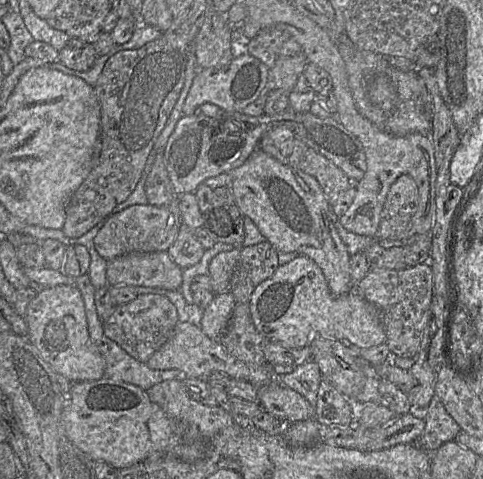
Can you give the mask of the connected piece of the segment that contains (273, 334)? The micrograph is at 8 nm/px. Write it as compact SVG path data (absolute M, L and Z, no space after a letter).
M298 255L261 282L248 301L252 322L268 341L286 348L301 348L316 337L339 340L348 346L367 349L385 342L386 333L378 308L354 289L335 296L321 268L310 258Z

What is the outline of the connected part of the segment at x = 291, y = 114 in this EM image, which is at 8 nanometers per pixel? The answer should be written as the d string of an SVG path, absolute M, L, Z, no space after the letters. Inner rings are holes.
M203 104L193 115L183 115L177 122L164 148L164 164L175 195L181 196L186 193L195 193L198 186L205 180L223 173L229 174L237 169L259 148L263 136L268 131L279 126L289 128L295 134L296 139L305 141L304 112L295 112L289 107L284 112L275 115L248 116L244 112L228 112L213 104Z

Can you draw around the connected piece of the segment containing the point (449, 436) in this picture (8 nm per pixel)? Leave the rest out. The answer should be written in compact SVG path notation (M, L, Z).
M434 396L424 411L415 411L411 406L410 413L425 419L425 428L420 436L424 450L434 453L444 443L454 440L462 429L450 416L441 400Z

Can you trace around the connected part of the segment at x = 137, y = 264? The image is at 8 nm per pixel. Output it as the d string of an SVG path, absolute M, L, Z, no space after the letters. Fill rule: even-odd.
M131 252L108 262L107 283L113 286L140 286L178 291L180 268L167 252Z

